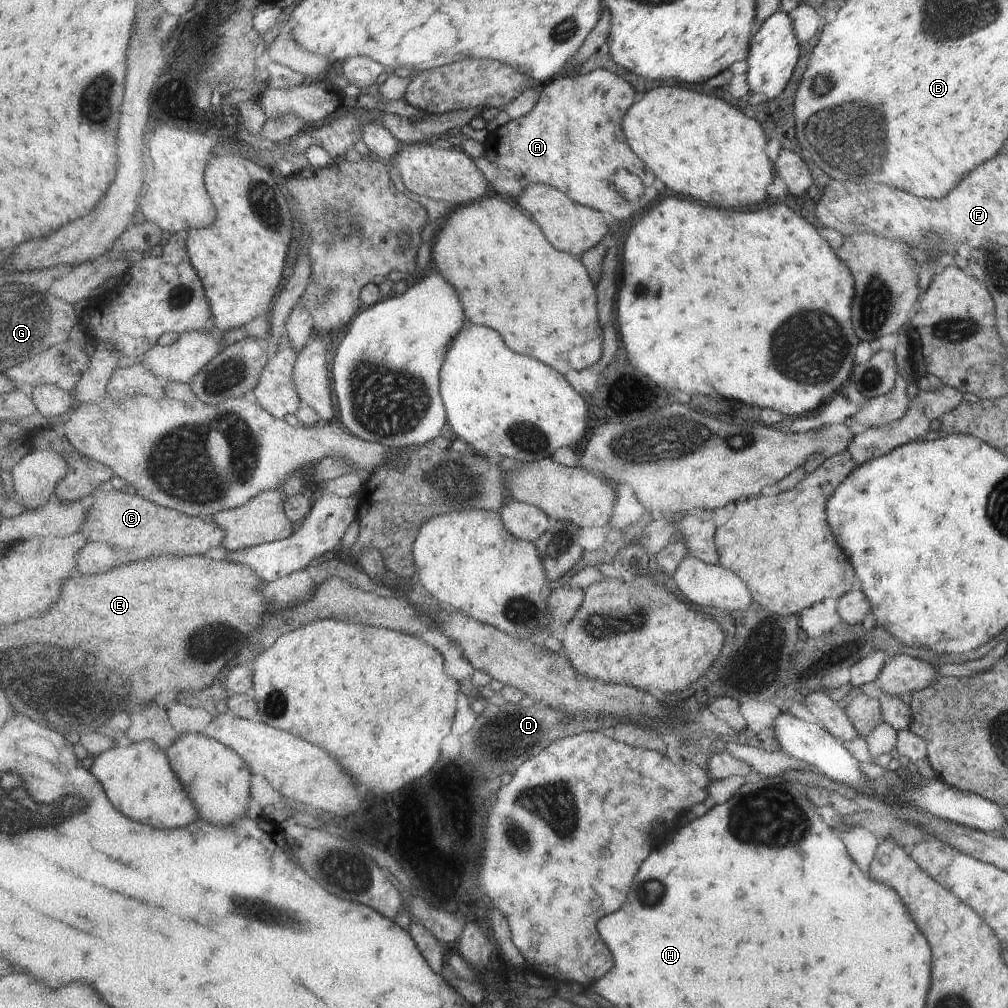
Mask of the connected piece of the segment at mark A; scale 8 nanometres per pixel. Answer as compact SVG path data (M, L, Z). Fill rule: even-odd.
M595 70L587 76L577 76L577 78L573 78L573 72L562 73L540 87L539 100L529 114L508 121L506 125L496 127L492 132L487 133L483 143L485 150L481 156L471 157L471 160L477 164L477 168L483 174L486 174L489 185L503 200L525 216L529 216L533 222L534 218L520 206L517 199L523 196L523 191L530 184L536 182L554 186L561 192L567 193L567 196L574 201L599 212L607 212L616 220L629 220L638 212L642 213L651 208L659 198L659 191L655 188L656 175L631 149L627 143L626 133L623 131L623 120L635 105L635 93L635 88L629 82L625 82L623 78L609 70ZM619 170L627 170L639 176L639 180L643 182L645 194L639 202L631 202L619 194L616 188Z

